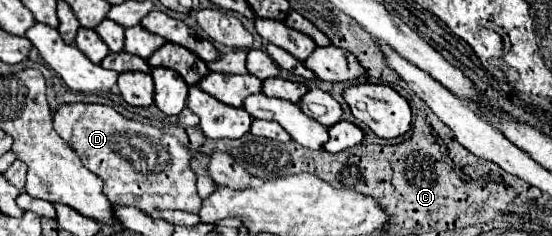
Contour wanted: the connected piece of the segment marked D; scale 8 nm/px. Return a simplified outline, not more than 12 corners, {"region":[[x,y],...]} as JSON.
{"region":[[104,104],[54,130],[112,204],[198,212],[190,152]]}

